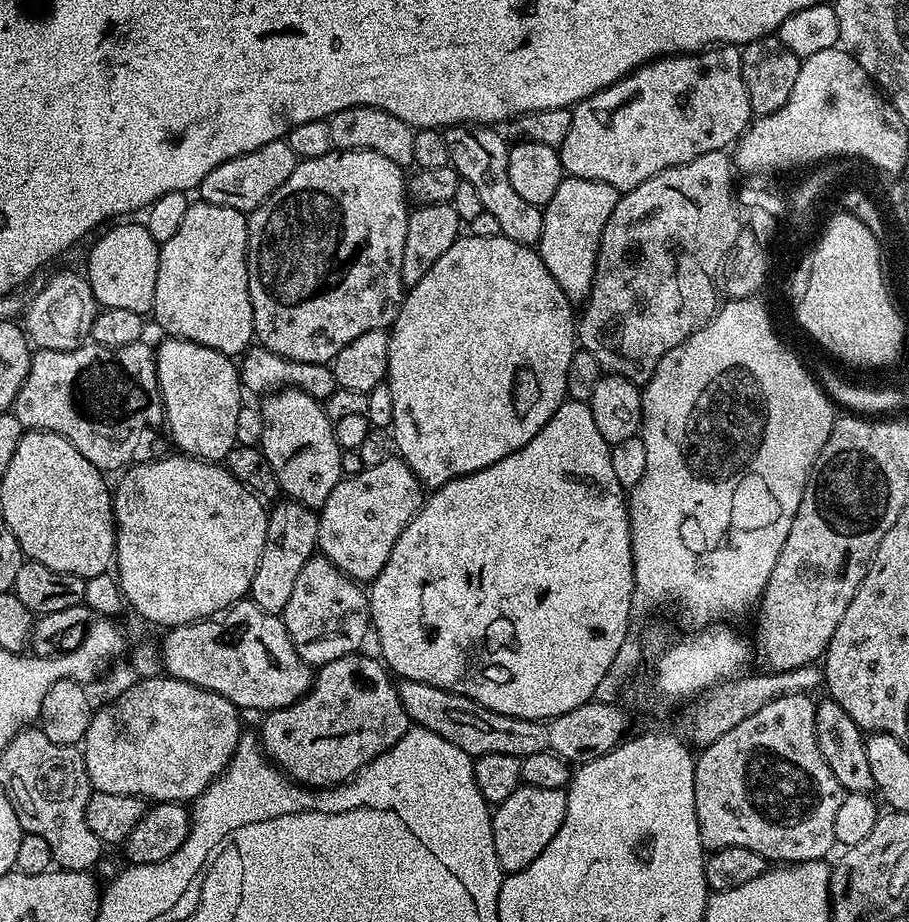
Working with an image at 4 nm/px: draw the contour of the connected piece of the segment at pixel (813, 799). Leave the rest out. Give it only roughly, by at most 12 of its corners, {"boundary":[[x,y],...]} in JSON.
{"boundary":[[774,697],[696,756],[705,849],[824,860],[846,793],[817,701]]}

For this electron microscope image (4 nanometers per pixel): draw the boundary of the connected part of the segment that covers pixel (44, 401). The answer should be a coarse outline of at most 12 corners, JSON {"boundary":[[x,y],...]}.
{"boundary":[[153,345],[33,351],[14,415],[105,473],[164,424]]}

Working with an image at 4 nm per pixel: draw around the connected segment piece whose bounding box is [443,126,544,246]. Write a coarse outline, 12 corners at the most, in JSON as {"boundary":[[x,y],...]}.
{"boundary":[[492,126],[443,129],[451,167],[500,235],[539,245],[543,211],[508,181],[509,141]]}

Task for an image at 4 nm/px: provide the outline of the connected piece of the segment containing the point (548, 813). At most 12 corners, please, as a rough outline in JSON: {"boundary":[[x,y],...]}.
{"boundary":[[529,784],[492,813],[505,873],[530,866],[562,826],[568,794]]}

